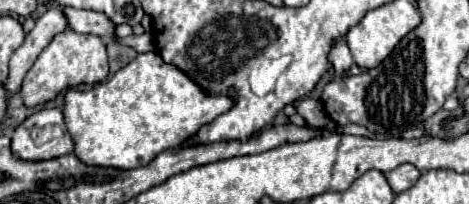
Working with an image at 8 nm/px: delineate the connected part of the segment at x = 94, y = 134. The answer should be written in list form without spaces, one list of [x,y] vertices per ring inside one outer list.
[[[141,53],[129,65],[119,69],[111,79],[93,85],[87,91],[71,89],[65,95],[65,125],[75,141],[75,155],[87,165],[115,167],[115,169],[137,169],[149,165],[161,151],[179,147],[191,139],[203,125],[211,123],[221,113],[229,111],[235,101],[227,95],[211,95],[189,79],[181,69],[165,63],[159,53]]]

